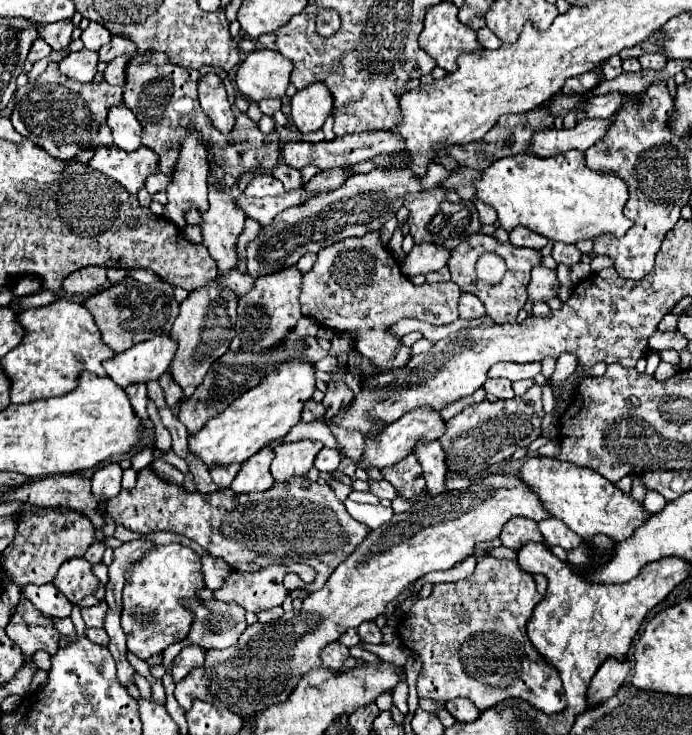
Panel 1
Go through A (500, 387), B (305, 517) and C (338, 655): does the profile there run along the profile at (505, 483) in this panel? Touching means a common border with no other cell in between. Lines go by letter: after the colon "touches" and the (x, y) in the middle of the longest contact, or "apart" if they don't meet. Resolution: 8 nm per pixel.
A: apart
B: touches (338, 565)
C: touches (322, 649)

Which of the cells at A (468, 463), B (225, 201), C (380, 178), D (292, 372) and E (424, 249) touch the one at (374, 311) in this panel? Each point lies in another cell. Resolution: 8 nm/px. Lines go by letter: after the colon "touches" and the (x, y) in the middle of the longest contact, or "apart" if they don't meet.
A: apart
B: apart
C: touches (345, 239)
D: apart
E: touches (402, 272)

